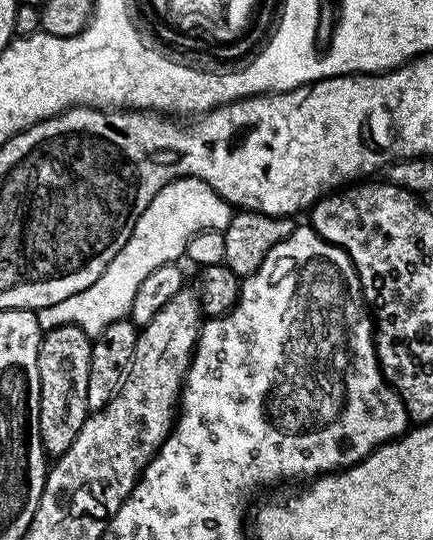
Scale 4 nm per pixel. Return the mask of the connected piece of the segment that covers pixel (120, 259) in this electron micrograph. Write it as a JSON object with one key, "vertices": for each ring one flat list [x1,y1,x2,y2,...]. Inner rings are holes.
{"vertices":[[177,177,175,181,168,182,152,203,144,207,144,215,136,219,136,227,132,227,128,243,116,251,100,279,96,279,92,287,84,287,84,291,76,291,76,295,68,295,68,299,60,299,60,303,52,303,52,307,44,310,45,316,50,317,49,328,75,325,93,339,104,331,104,327,108,327,108,323,127,320,132,299,136,299,136,291,140,291,140,283,144,283,152,271,175,264,198,233,206,229,225,231,231,216,229,203,199,177]]}

